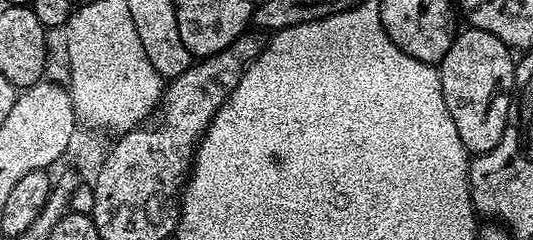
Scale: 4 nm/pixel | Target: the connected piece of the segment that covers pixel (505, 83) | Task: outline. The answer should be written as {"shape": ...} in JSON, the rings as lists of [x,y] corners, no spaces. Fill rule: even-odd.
{"shape":[[[469,27],[460,36],[454,38],[451,49],[441,58],[439,70],[443,85],[443,101],[447,101],[447,110],[455,120],[455,129],[459,129],[459,141],[463,141],[465,150],[474,156],[488,155],[503,137],[503,129],[509,120],[509,108],[513,93],[513,77],[515,74],[515,55],[509,46],[499,37],[487,33],[478,27]]]}

